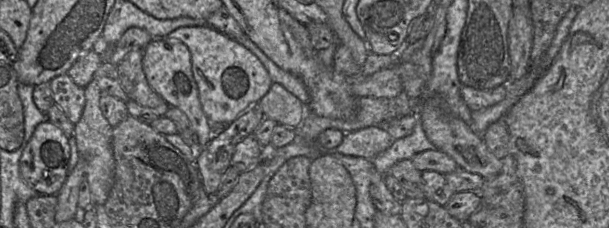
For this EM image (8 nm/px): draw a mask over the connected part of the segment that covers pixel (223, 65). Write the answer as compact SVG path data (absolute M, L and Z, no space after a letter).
M208 24L179 27L166 37L176 38L188 47L201 107L211 122L230 124L257 104L272 84L269 73L257 56Z

